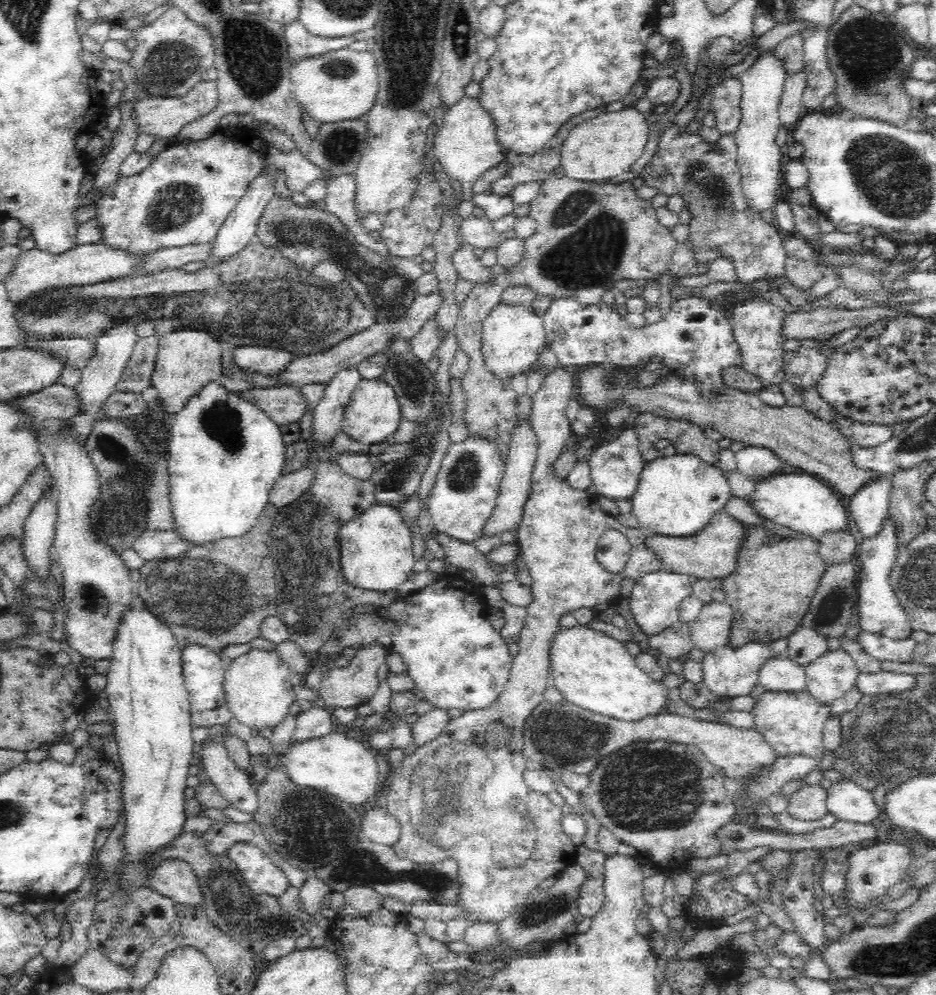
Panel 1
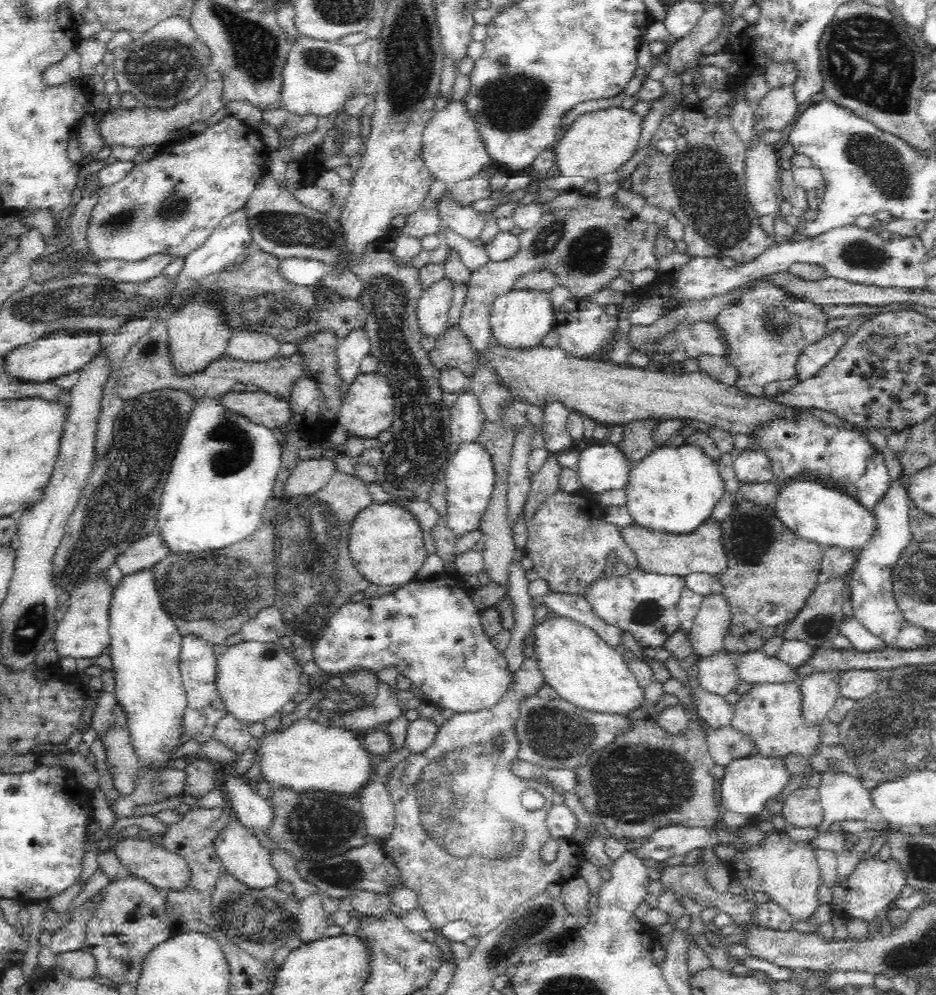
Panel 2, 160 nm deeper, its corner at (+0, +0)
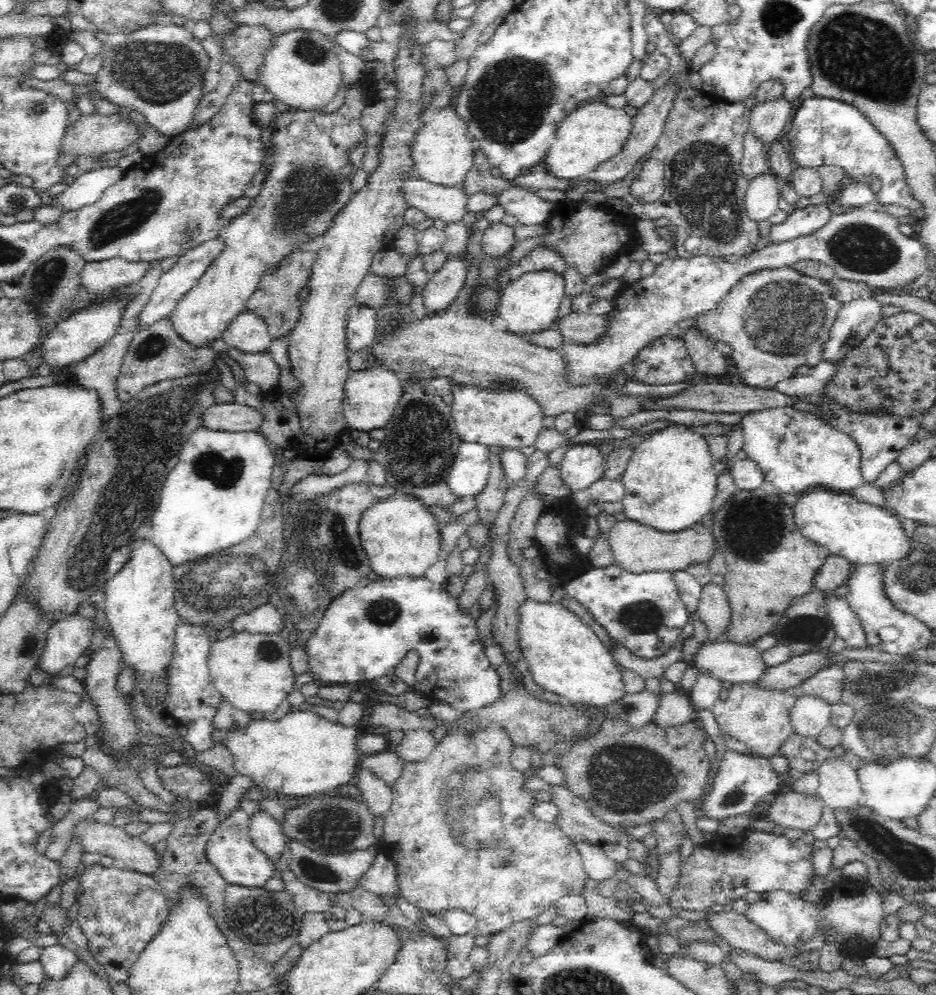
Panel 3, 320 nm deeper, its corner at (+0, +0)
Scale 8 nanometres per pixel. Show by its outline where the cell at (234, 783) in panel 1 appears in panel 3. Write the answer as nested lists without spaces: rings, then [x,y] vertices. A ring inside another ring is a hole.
[[[260,809],[248,817],[248,830],[250,838],[258,849],[264,851],[274,864],[287,851],[287,840],[282,832],[282,825],[274,816],[270,816]]]

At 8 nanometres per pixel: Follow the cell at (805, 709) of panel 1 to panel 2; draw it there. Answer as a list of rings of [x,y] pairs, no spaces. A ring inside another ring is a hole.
[[[800,681],[789,684],[754,685],[752,691],[742,695],[734,705],[731,725],[756,743],[756,749],[761,756],[786,759],[791,754],[798,754],[810,760],[818,754],[821,725],[806,722],[802,708]]]

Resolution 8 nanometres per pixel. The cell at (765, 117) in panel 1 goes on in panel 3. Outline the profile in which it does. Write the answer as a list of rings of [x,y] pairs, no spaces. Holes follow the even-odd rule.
[[[770,169],[748,182],[745,193],[747,214],[755,222],[768,221],[778,210],[781,183]]]

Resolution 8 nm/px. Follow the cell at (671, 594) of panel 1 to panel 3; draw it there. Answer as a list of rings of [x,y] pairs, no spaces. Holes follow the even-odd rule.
[[[613,563],[606,567],[592,566],[563,586],[566,597],[577,600],[588,610],[610,638],[642,659],[659,658],[673,650],[688,622],[688,613],[680,602],[681,595],[670,572],[634,574]]]

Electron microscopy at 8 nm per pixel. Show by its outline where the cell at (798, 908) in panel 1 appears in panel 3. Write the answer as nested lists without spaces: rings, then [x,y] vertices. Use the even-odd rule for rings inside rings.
[[[747,828],[733,837],[716,836],[703,846],[694,845],[690,856],[682,861],[676,890],[674,890],[668,906],[672,911],[704,912],[715,904],[722,906],[736,899],[743,899],[748,892],[766,893],[774,892],[774,890],[782,890],[806,900],[808,888],[814,884],[812,882],[815,873],[812,864],[813,850],[813,845],[808,846],[802,839],[786,838],[786,835],[780,835],[780,833],[773,834],[751,828]],[[718,884],[722,890],[714,892],[714,886],[718,886]]]

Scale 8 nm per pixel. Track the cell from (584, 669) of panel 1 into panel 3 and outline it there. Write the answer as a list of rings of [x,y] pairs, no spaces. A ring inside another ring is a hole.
[[[527,599],[520,606],[521,624],[519,636],[523,659],[527,661],[534,682],[545,691],[560,696],[565,704],[590,709],[606,709],[626,696],[625,680],[621,667],[601,639],[572,611],[557,602],[535,602]]]

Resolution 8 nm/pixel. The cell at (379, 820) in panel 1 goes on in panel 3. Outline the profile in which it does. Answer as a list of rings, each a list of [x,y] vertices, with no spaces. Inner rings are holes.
[[[359,770],[355,783],[360,800],[367,806],[368,812],[374,818],[384,817],[393,801],[391,786],[366,770]]]

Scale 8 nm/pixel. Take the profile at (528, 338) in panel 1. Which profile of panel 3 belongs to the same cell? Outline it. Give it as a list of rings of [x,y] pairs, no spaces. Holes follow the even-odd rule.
[[[554,273],[524,274],[521,278],[512,279],[511,284],[503,291],[496,313],[506,322],[506,332],[527,338],[530,334],[538,334],[552,326],[564,295],[563,277]]]

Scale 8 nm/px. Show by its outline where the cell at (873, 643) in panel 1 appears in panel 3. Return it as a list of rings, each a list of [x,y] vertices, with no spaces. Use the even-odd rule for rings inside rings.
[[[832,596],[828,604],[829,621],[834,626],[840,639],[846,641],[849,648],[867,647],[867,637],[862,629],[860,619],[850,608],[845,598]]]

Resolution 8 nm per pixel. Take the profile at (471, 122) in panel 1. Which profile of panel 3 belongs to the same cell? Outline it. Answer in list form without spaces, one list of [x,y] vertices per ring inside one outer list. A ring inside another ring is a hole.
[[[452,105],[430,109],[413,145],[413,162],[419,179],[432,184],[457,187],[473,168],[478,145],[468,132],[466,121]]]

